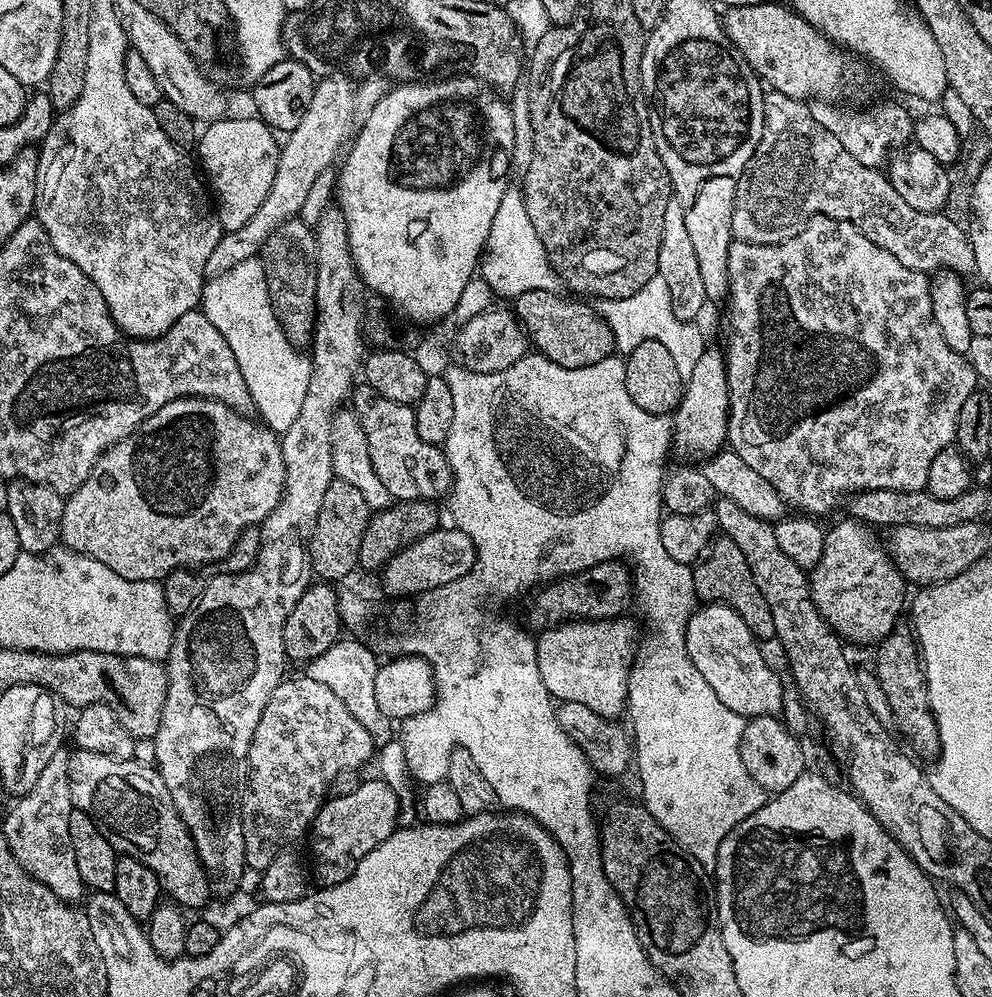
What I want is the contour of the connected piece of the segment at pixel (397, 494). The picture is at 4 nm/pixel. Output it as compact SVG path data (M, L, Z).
M360 382L350 393L350 407L362 426L362 434L366 436L366 447L370 450L374 474L378 474L382 486L390 490L393 501L436 502L439 496L447 497L451 493L452 471L448 459L444 457L444 449L430 442L422 442L413 405L390 402L390 398L382 398L382 394Z

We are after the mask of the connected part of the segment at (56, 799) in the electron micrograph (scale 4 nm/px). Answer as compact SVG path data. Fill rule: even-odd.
M58 750L50 762L46 762L42 774L38 774L38 782L34 782L34 786L13 803L16 805L4 820L2 835L26 872L54 890L58 899L76 902L80 895L85 895L86 889L82 874L78 874L78 862L74 862L74 846L70 842L68 816L74 809L68 782L68 758L67 751Z

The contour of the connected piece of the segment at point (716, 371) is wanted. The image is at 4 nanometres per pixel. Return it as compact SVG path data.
M705 347L702 358L686 377L684 393L674 413L674 448L684 456L707 458L721 451L728 439L728 375L721 349Z

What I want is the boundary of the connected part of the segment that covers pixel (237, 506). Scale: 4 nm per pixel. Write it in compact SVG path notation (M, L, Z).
M184 396L180 400L170 402L166 406L162 406L162 410L158 410L154 414L150 414L150 418L146 418L146 422L142 422L137 428L132 431L126 438L122 438L114 446L110 446L105 452L100 455L94 462L94 466L90 470L90 474L86 478L86 482L82 482L82 486L78 486L78 490L74 490L63 501L60 509L60 538L59 543L65 548L69 548L72 552L77 552L83 556L94 558L98 562L102 562L106 566L110 566L110 570L114 570L114 574L118 574L127 580L155 580L157 582L163 581L165 576L168 576L174 570L179 568L195 569L197 566L204 566L200 564L208 564L208 566L215 565L216 561L226 558L226 554L230 554L230 550L234 546L234 542L243 532L248 528L255 528L263 524L264 519L274 510L274 506L278 506L278 502L284 496L284 482L286 480L286 468L284 466L284 459L282 458L282 446L280 445L280 436L272 432L270 429L264 427L263 423L257 422L248 414L241 414L235 412L233 408L227 408L222 402L217 400L207 400L201 396Z

